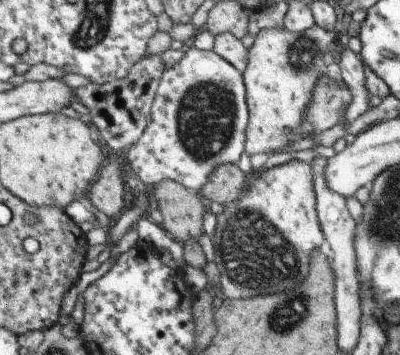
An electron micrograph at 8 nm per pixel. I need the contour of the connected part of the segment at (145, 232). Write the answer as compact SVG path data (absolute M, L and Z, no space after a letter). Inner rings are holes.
M144 217L137 221L135 230L139 236L139 242L152 244L158 250L166 248L173 254L174 258L178 259L177 268L182 269L184 267L183 254L185 254L185 248L183 248L183 243L173 240L169 232L167 232L163 226Z

